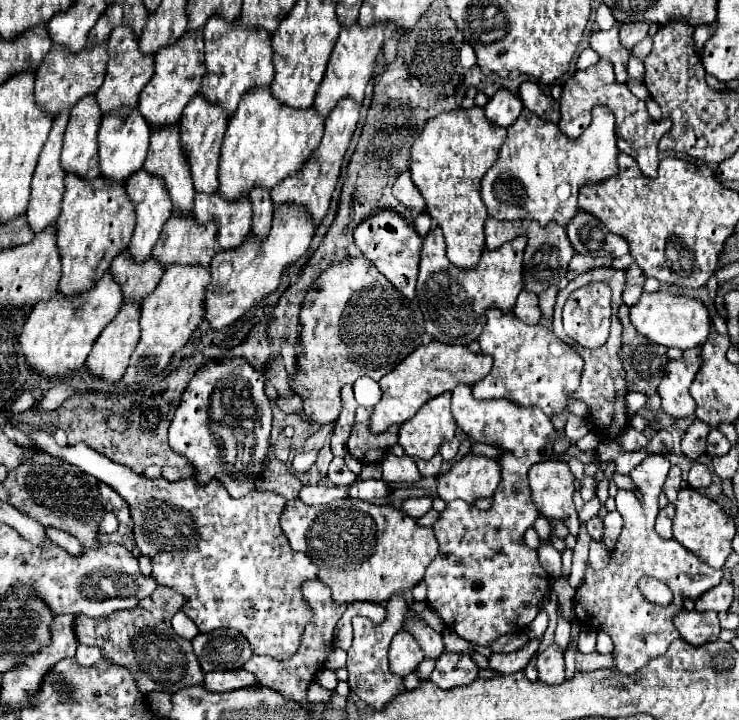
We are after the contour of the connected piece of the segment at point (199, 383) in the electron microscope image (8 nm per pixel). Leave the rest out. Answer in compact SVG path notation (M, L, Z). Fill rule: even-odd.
M245 361L205 363L191 379L181 405L169 425L169 447L183 455L197 473L197 485L217 479L229 495L241 497L257 489L257 479L269 459L271 405L265 393L265 377Z

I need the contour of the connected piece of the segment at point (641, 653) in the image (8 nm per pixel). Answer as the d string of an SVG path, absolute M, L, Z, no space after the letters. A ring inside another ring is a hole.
M649 455L629 477L641 491L641 501L630 490L619 489L615 496L616 510L621 513L625 525L611 551L609 565L605 569L591 569L587 565L581 587L575 593L575 617L591 625L597 631L605 631L613 639L613 667L625 675L635 673L645 667L651 659L663 655L671 641L679 637L679 631L673 625L673 617L683 609L685 599L697 599L711 587L715 587L723 571L705 565L697 555L689 553L675 539L661 539L653 527L653 515L657 515L657 497L669 473L669 461L665 455ZM631 515L631 519L627 517ZM641 577L655 577L663 581L673 591L673 603L659 607L643 597L637 587Z

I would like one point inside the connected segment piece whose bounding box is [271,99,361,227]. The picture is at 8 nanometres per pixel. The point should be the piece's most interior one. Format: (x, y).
(312, 188)

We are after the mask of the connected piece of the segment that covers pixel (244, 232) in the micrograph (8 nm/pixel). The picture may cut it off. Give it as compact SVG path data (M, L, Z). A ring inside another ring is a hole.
M195 193L193 215L199 225L209 221L217 225L217 243L221 251L237 249L251 231L251 203L247 197L235 203L227 203L219 193Z

